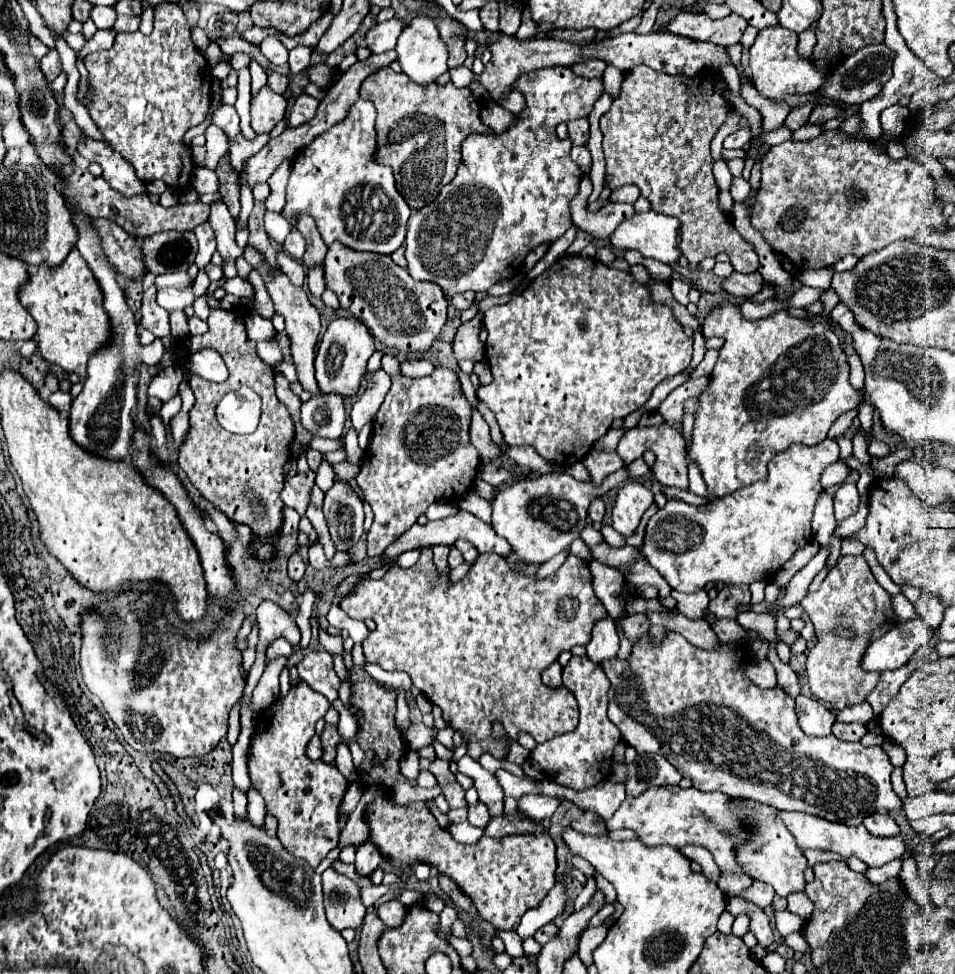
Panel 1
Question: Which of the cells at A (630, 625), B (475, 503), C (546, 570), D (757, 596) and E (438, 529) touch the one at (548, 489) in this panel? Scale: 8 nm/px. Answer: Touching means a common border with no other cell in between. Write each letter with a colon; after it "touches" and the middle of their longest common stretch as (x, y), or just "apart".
A: apart
B: touches (491, 512)
C: touches (553, 556)
D: apart
E: touches (501, 536)

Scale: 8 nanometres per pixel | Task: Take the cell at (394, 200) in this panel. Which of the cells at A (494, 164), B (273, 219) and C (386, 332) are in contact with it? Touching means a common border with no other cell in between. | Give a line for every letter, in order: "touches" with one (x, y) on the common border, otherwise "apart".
A: touches (406, 228)
B: touches (287, 219)
C: touches (358, 250)

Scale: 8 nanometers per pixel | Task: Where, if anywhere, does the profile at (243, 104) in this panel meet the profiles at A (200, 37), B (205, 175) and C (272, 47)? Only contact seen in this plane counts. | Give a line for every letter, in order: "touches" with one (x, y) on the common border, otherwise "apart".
A: apart
B: apart
C: apart

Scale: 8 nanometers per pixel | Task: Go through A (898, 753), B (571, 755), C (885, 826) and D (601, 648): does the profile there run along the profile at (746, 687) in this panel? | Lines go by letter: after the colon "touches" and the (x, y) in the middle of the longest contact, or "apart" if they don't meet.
A: touches (887, 756)
B: touches (608, 703)
C: touches (872, 814)
D: touches (607, 658)

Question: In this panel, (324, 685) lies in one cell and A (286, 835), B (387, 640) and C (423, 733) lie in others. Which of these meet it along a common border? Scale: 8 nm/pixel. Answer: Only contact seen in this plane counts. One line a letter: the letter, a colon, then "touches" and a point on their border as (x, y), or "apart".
A: touches (315, 690)
B: apart
C: apart

